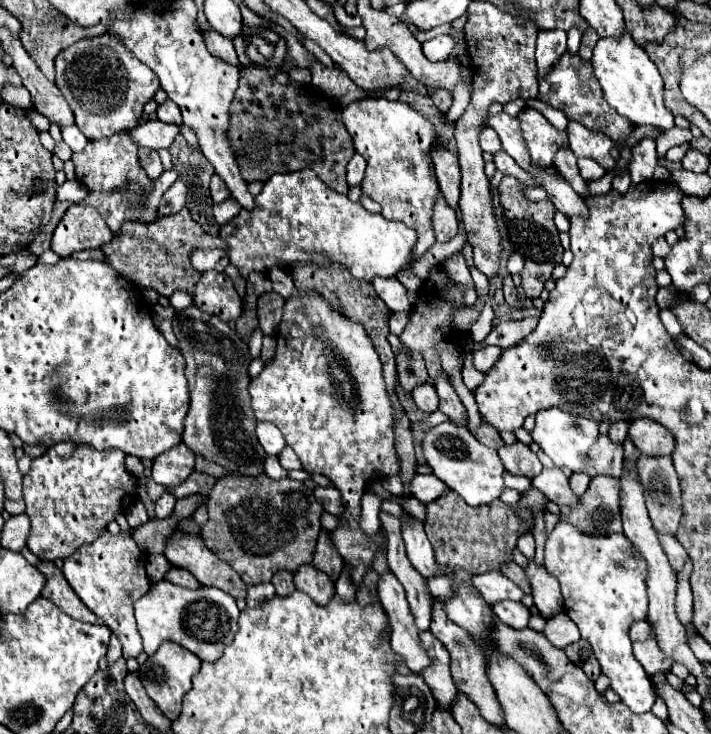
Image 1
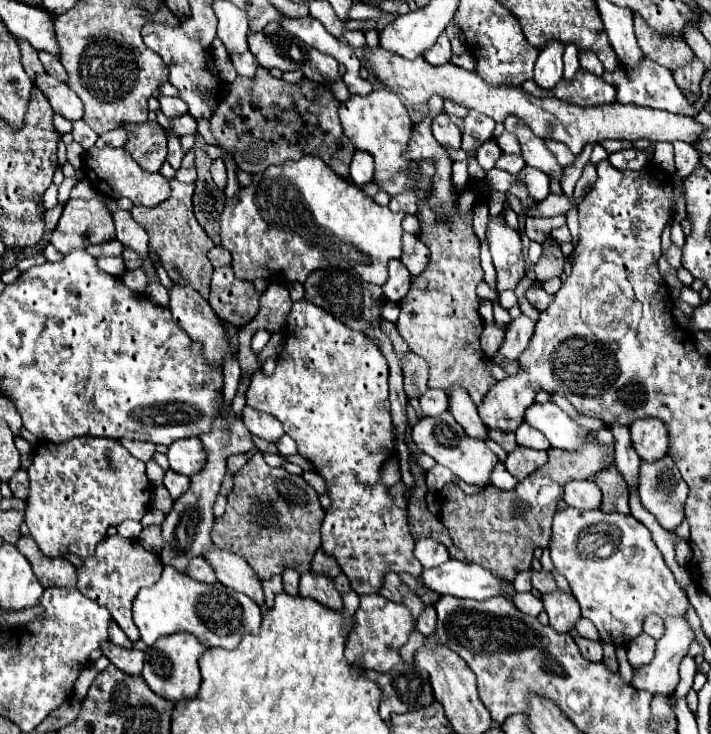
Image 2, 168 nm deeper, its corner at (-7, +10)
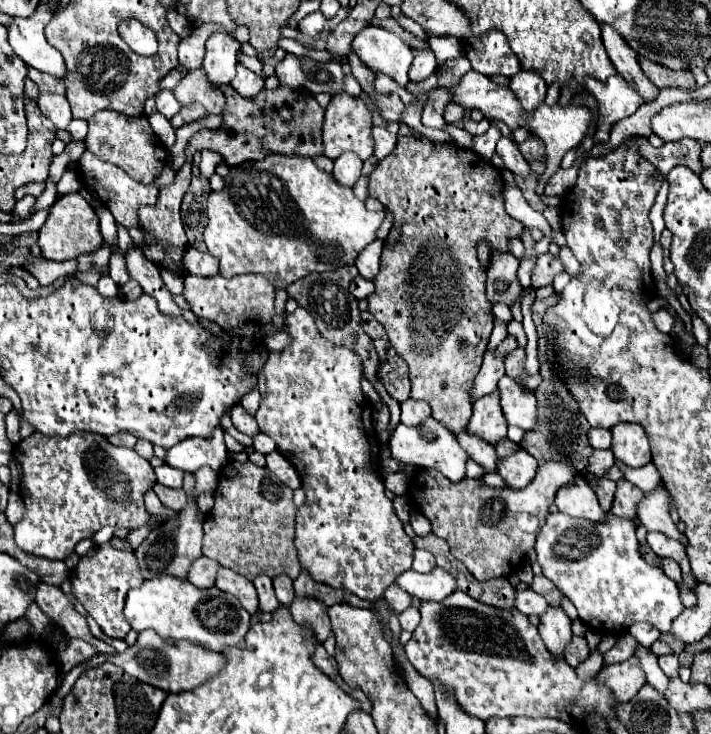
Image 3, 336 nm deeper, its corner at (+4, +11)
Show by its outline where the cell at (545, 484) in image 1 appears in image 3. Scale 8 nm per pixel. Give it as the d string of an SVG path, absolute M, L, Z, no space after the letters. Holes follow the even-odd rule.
M582 476L558 490L556 506L560 512L574 518L586 518L590 522L604 520L604 510L600 508L594 490L588 486L588 482Z

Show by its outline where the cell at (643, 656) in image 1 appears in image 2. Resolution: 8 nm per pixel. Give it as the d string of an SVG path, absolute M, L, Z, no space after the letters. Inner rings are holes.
M641 633L635 641L629 643L627 647L627 659L633 667L641 667L651 663L651 659L655 657L655 639Z

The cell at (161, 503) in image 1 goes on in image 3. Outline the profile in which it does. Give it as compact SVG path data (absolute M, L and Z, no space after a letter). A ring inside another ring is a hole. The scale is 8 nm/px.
M162 464L154 472L156 472L156 478L158 478L160 484L164 484L168 488L182 488L182 476L184 476L184 472L180 472L178 468Z

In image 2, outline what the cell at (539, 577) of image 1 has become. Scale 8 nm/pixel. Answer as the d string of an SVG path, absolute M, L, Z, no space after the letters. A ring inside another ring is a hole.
M555 589L553 593L545 593L541 597L545 611L549 615L549 625L555 631L571 633L573 625L577 623L579 615L579 603L575 601L573 593L563 593L561 589Z

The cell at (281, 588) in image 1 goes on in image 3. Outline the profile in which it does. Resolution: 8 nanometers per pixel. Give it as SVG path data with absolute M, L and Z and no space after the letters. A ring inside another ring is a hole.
M284 574L274 578L274 590L276 590L276 598L280 604L288 606L294 600L294 588L292 588L292 580Z

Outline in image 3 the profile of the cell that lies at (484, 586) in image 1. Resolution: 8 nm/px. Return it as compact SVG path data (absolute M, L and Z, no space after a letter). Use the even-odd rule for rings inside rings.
M436 568L428 574L406 570L394 580L394 584L398 584L402 590L406 590L410 596L418 600L436 600L436 602L444 600L448 594L456 590L456 582L442 568Z

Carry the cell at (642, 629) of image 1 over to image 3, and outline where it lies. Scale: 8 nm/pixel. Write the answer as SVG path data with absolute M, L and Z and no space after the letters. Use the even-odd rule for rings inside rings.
M636 622L636 624L632 624L632 626L628 628L628 632L630 632L630 636L636 638L638 644L642 644L642 646L646 646L646 648L650 648L650 644L660 638L660 630L654 628L654 626L648 624L648 622Z

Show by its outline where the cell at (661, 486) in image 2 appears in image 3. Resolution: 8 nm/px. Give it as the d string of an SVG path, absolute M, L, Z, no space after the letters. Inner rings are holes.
M662 484L652 494L646 494L644 496L644 500L640 502L640 508L638 508L638 518L640 518L640 522L648 530L662 532L668 538L680 540L684 546L688 544L686 536L676 528L676 524L670 518L670 512L668 512L668 496L666 496Z

